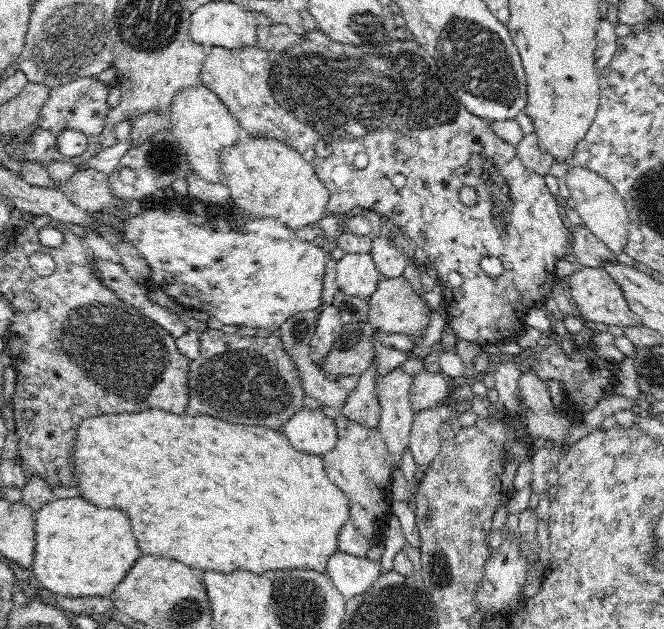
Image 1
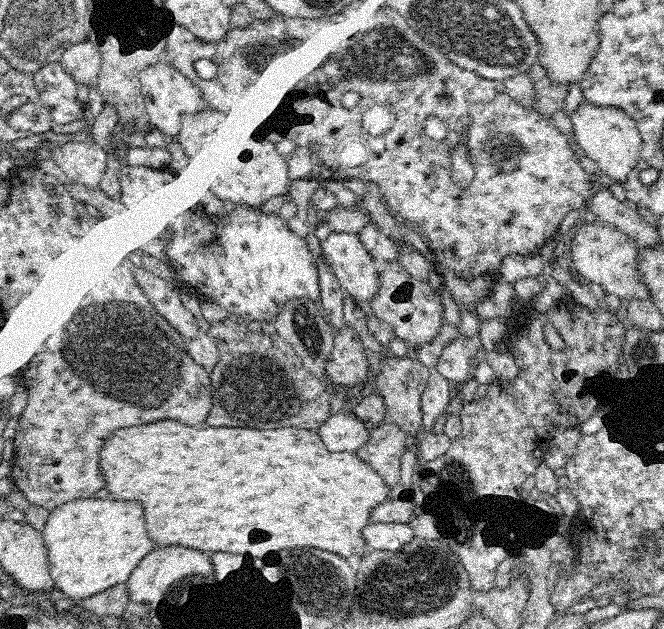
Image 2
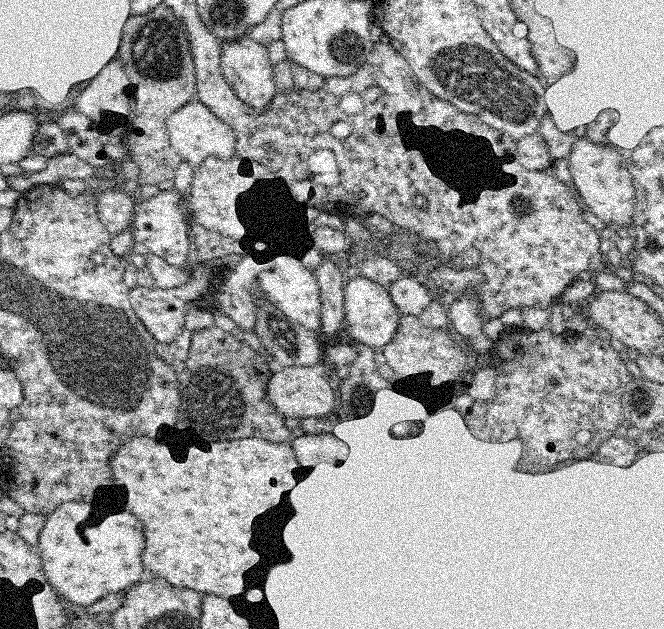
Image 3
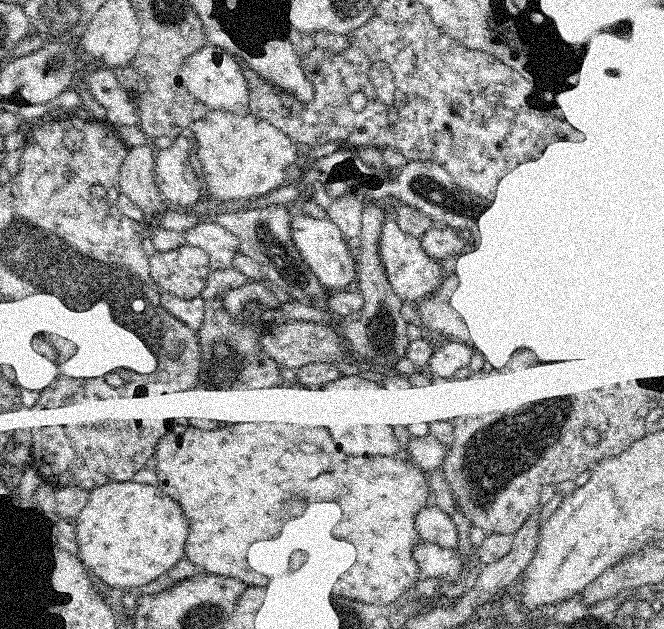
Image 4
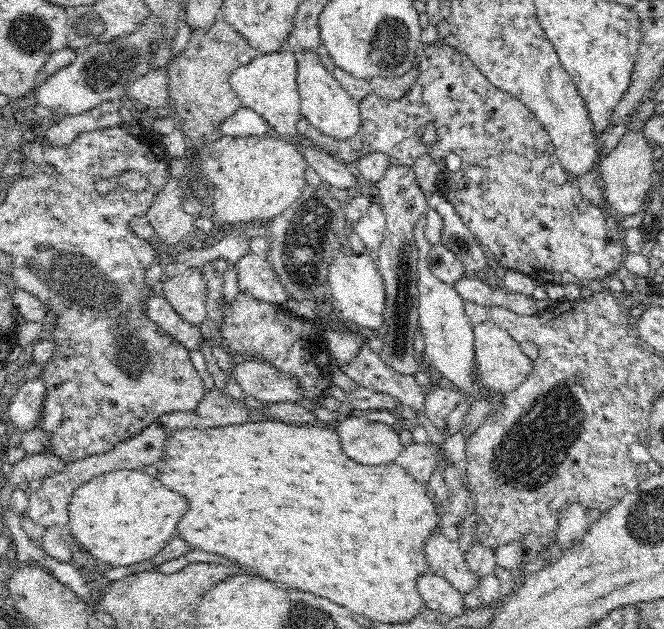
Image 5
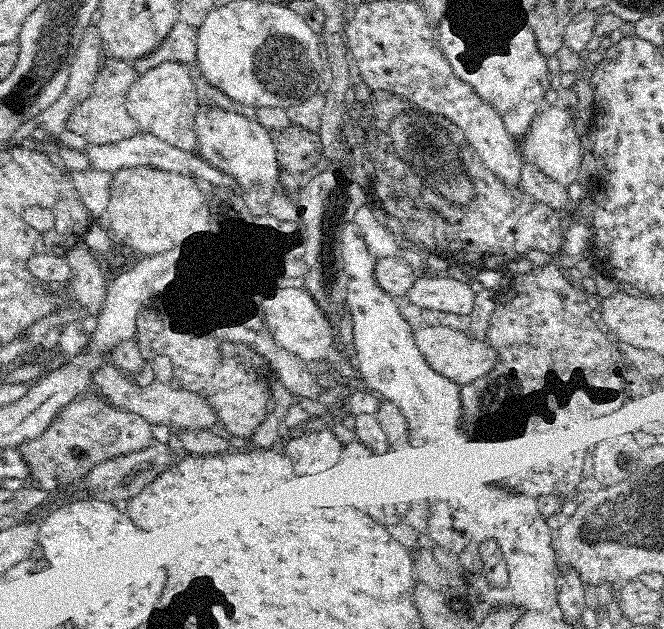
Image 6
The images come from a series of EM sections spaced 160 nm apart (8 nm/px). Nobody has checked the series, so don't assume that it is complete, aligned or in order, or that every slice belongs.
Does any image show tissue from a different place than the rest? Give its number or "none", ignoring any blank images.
none

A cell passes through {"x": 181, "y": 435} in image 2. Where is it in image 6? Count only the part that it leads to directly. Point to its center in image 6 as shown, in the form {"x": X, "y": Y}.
{"x": 326, "y": 588}

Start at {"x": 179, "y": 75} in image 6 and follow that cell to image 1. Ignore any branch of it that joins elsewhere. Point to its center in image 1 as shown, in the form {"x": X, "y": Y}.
{"x": 202, "y": 122}

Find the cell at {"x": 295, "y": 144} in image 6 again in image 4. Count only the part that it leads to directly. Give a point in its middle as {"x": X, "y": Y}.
{"x": 488, "y": 127}

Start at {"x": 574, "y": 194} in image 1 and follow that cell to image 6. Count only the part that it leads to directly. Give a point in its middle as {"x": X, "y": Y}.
{"x": 552, "y": 141}

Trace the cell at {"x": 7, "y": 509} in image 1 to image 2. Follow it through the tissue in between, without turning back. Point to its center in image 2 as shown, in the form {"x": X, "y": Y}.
{"x": 19, "y": 548}

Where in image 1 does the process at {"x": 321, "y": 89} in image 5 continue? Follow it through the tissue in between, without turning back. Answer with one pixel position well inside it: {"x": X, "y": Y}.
{"x": 222, "y": 25}

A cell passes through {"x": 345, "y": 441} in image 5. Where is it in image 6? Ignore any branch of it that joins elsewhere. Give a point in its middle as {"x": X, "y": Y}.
{"x": 318, "y": 452}

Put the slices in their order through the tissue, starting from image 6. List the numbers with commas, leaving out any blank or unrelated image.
6, 5, 4, 3, 2, 1

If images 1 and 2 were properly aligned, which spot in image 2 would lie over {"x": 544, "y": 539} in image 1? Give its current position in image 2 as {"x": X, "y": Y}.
{"x": 559, "y": 500}

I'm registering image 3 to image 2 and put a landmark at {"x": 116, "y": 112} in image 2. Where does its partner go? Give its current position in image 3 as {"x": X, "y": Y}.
{"x": 142, "y": 146}

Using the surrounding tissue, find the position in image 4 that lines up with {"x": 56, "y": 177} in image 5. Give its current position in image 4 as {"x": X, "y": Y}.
{"x": 28, "y": 172}

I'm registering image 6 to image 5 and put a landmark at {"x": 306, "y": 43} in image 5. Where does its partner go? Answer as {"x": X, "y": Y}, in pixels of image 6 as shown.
{"x": 194, "y": 56}

